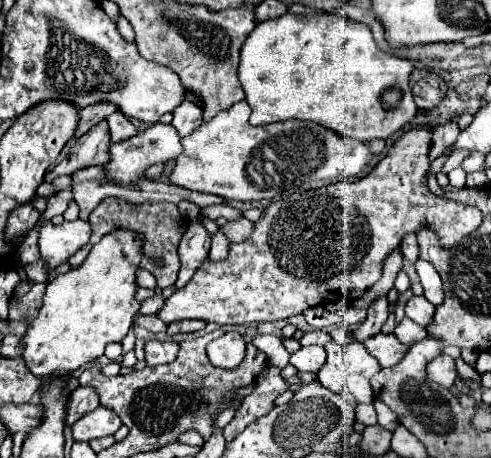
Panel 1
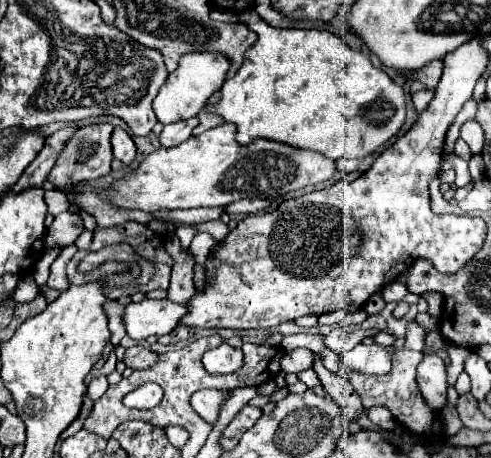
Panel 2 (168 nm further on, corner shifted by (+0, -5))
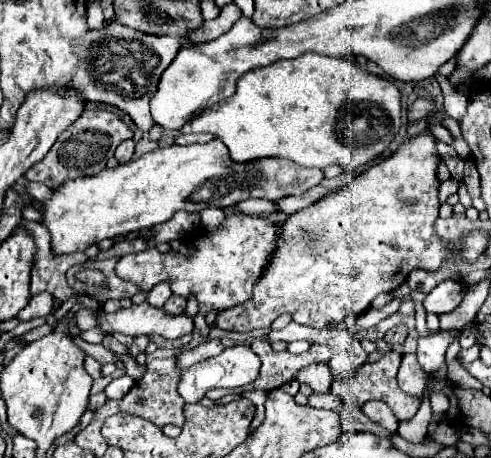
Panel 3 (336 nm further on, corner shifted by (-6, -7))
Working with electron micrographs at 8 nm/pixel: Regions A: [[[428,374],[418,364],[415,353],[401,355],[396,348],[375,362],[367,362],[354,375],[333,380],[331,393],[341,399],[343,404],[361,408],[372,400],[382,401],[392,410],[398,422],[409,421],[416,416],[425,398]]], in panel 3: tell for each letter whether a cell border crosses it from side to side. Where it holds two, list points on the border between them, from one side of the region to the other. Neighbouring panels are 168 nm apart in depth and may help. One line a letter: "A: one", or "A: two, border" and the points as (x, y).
A: two, border (402, 356), (397, 368), (397, 385), (408, 394), (415, 396), (420, 402)

